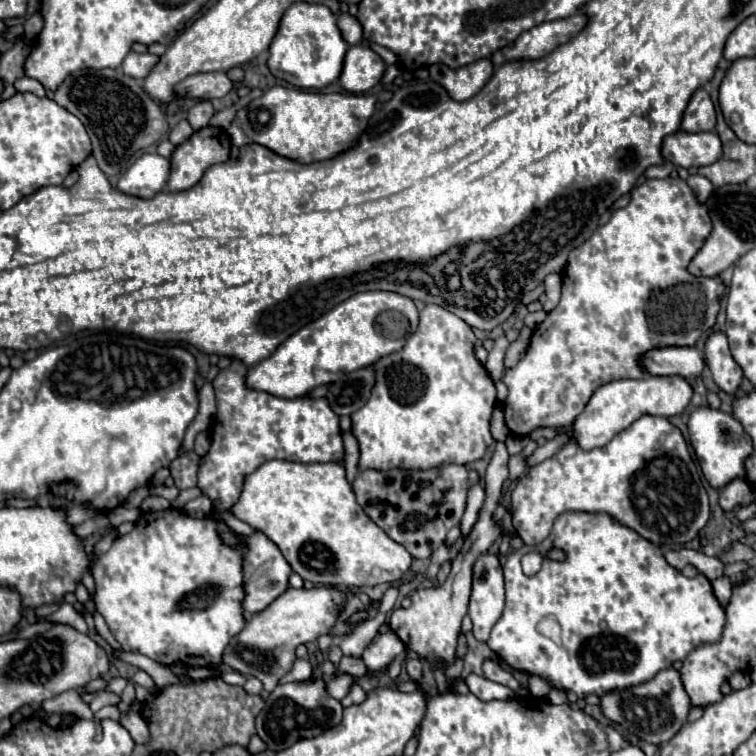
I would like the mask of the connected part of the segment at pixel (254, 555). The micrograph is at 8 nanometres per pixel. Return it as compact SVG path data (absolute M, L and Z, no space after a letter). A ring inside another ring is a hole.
M256 531L252 537L246 537L246 543L248 543L248 555L244 559L244 587L246 587L244 611L248 615L256 615L258 611L264 611L278 595L282 595L288 589L288 575L292 569L282 557L280 549L260 531Z

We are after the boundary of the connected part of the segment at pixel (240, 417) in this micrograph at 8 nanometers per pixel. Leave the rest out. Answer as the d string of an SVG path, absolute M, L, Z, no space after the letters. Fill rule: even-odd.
M232 361L230 367L220 371L212 383L216 391L218 413L216 413L216 423L210 431L210 437L212 437L210 451L204 455L202 465L198 469L198 487L212 501L220 501L218 505L214 505L216 517L218 517L218 511L228 511L236 503L242 489L244 475L252 473L268 459L302 459L302 461L308 459L310 463L316 463L316 461L338 461L338 459L342 461L342 455L344 455L342 437L338 437L340 435L338 415L328 407L326 399L306 399L306 397L278 399L268 393L246 389L244 375L246 375L246 367L240 361Z

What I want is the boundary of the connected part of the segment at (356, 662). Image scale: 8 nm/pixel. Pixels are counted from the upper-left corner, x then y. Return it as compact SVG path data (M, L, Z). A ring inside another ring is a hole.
M342 657L338 665L336 677L341 676L344 673L350 673L350 675L358 677L358 675L362 675L364 669L366 669L366 667L364 667L364 663L362 663L360 659L354 659L354 657ZM358 671L360 671L360 673L358 673Z

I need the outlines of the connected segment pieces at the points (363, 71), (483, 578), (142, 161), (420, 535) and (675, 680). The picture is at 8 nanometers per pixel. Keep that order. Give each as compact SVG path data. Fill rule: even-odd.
M352 45L344 57L340 85L350 93L370 91L384 73L384 61L364 45Z
M482 555L476 565L474 565L474 583L472 583L472 597L470 597L470 607L468 607L468 615L472 619L472 633L478 641L488 641L488 635L492 631L492 627L496 625L496 621L500 619L504 609L504 577L502 577L502 567L496 555Z
M144 153L136 159L136 163L120 177L118 189L122 193L152 199L166 187L166 179L170 173L168 159L158 153Z
M446 465L432 471L362 471L358 473L352 489L358 505L366 511L366 515L396 543L404 545L406 551L416 559L428 559L446 539L448 531L456 527L466 509L466 493L468 493L468 471L464 465Z
M664 669L654 679L640 683L638 687L602 693L600 709L602 709L604 717L608 717L612 723L626 729L630 735L640 737L648 743L660 745L660 743L672 739L680 731L680 727L686 723L686 715L690 711L690 699L682 687L678 671ZM646 697L648 697L648 701L646 701ZM646 713L648 713L648 717L646 717Z

